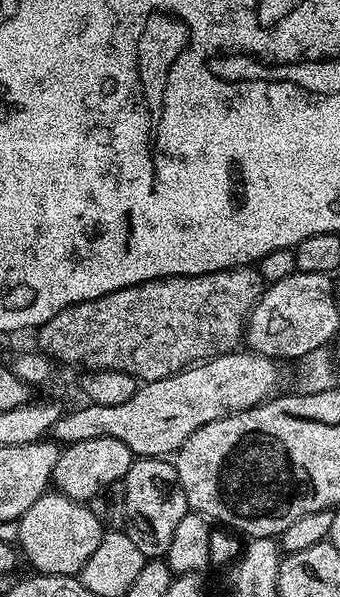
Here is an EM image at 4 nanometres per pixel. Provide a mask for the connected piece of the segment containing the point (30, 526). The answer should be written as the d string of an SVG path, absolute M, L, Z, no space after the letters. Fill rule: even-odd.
M49 490L18 520L19 550L28 558L33 572L41 575L79 576L80 571L90 561L94 549L102 541L106 527L100 522L88 505L77 503L76 500Z

